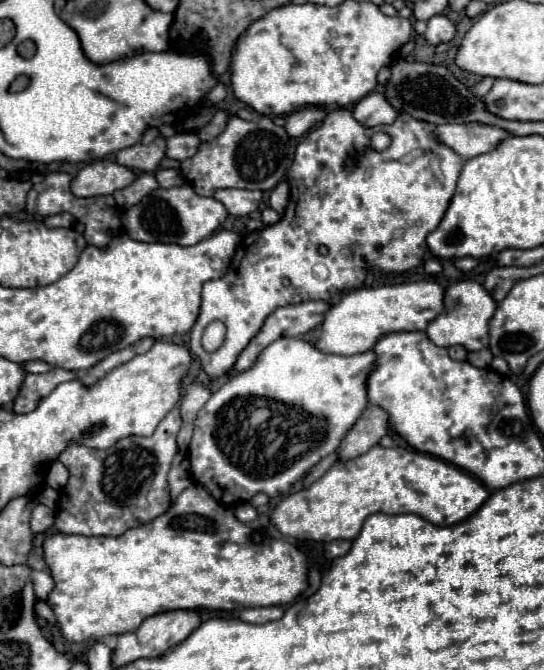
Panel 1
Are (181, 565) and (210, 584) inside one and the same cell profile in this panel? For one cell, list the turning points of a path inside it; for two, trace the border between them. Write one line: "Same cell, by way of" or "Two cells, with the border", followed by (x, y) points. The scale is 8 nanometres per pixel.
Same cell, by way of (201, 582)

